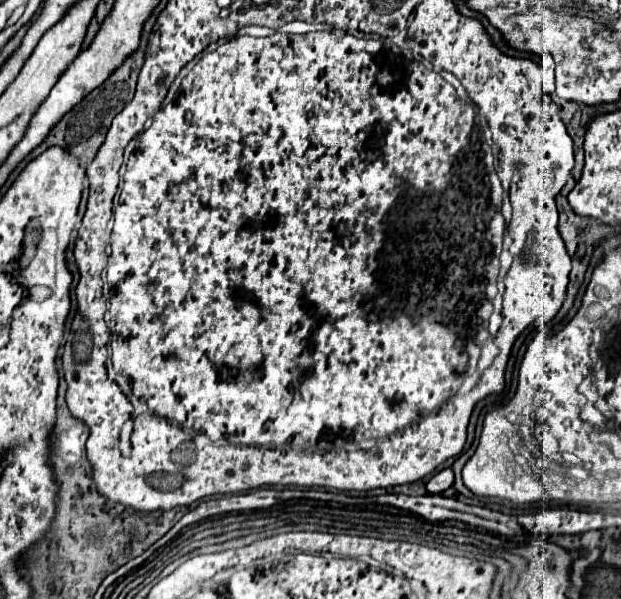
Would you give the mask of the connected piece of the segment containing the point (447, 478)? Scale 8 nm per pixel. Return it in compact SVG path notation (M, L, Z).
M442 469L426 483L426 489L428 489L428 493L436 495L436 493L442 493L448 487L452 487L452 483L454 483L454 471L452 469Z

